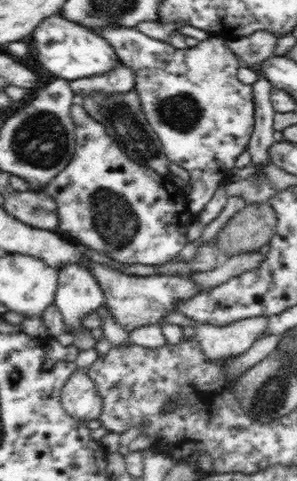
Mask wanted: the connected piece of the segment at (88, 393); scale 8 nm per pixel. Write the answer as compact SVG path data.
M95 348L79 351L75 361L77 369L62 387L60 395L68 415L83 422L98 419L102 413L102 398L96 392L95 381L87 374L98 357Z

